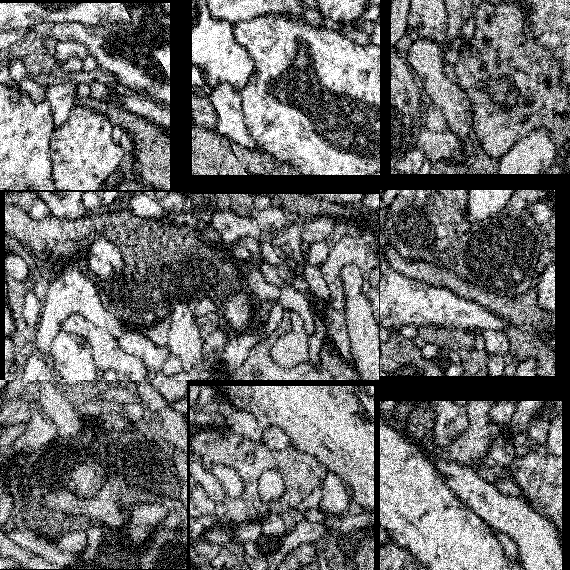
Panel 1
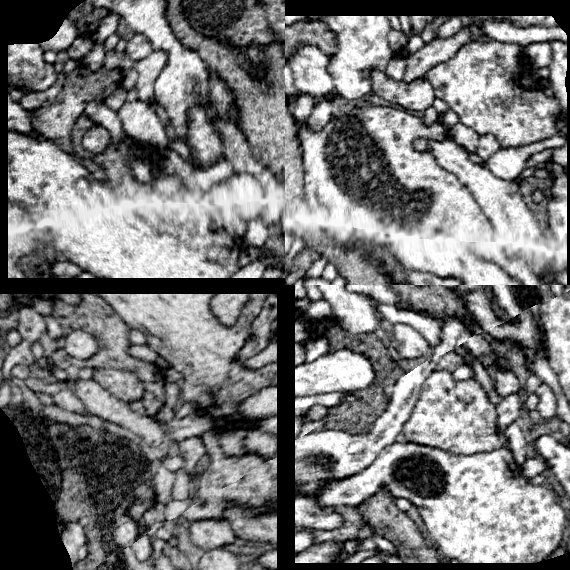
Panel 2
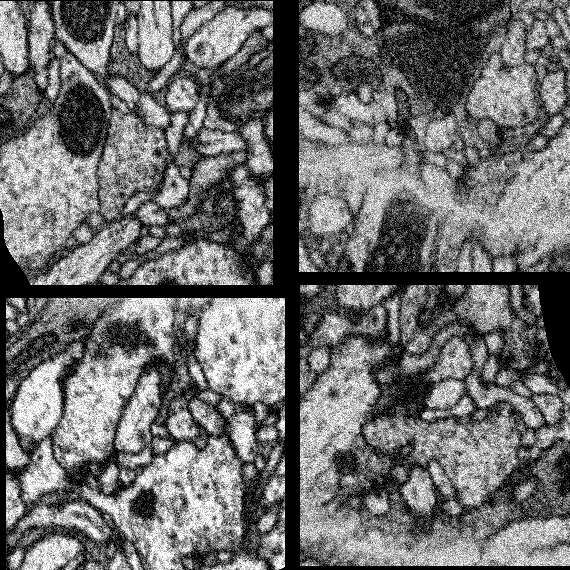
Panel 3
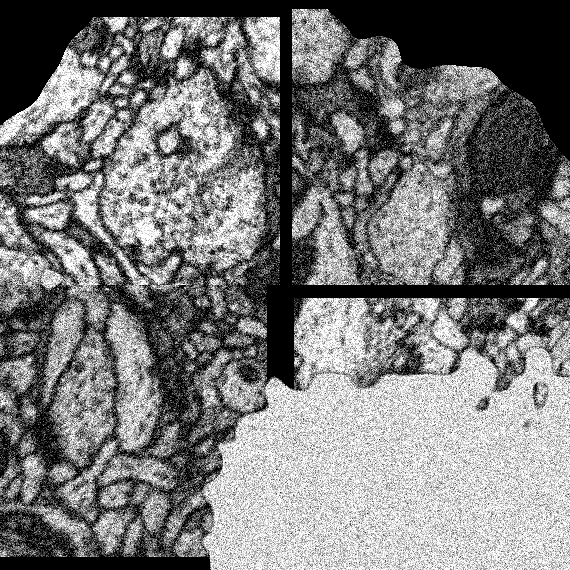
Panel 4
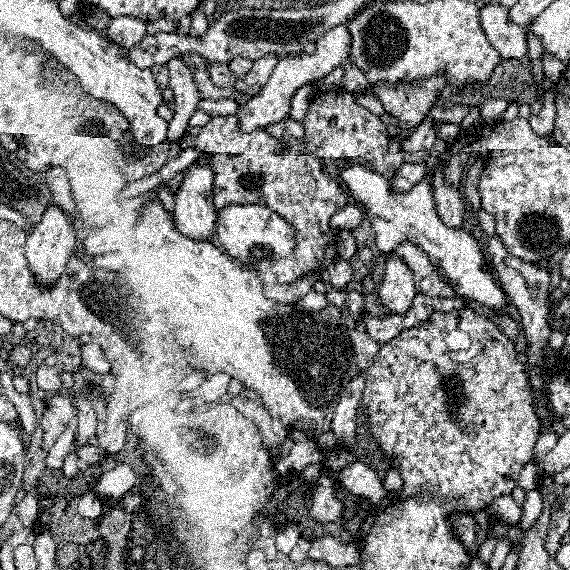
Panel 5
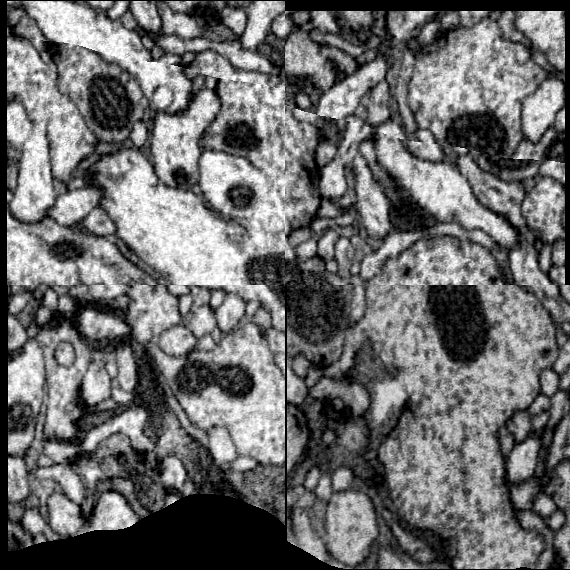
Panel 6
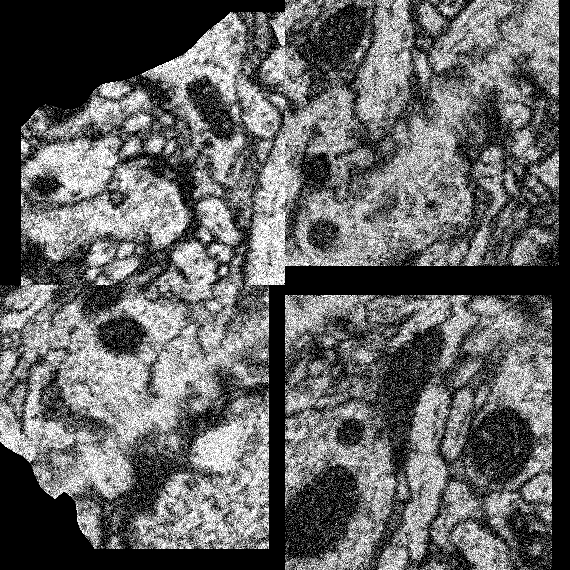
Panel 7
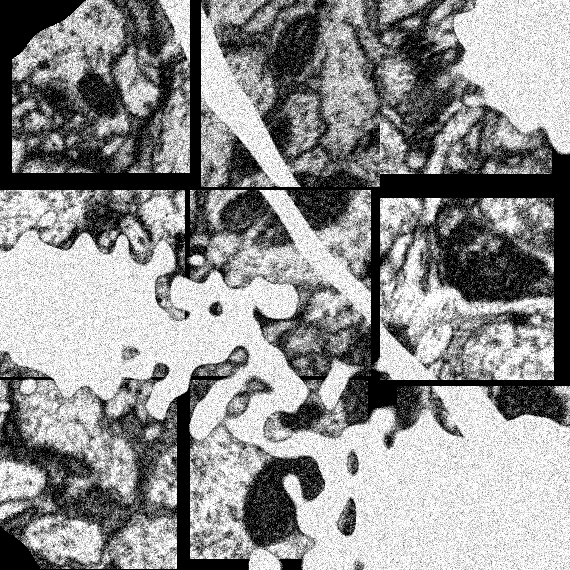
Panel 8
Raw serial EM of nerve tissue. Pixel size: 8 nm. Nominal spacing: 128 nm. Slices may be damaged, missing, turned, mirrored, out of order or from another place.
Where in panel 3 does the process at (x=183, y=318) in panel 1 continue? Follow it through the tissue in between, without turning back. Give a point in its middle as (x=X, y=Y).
(x=155, y=42)

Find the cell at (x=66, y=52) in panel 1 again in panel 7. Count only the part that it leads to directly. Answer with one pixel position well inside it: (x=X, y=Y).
(x=428, y=17)

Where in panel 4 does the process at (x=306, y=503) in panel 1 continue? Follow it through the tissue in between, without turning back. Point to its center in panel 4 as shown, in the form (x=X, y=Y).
(x=305, y=216)

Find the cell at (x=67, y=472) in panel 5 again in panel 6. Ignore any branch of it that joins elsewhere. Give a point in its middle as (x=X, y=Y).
(x=96, y=386)

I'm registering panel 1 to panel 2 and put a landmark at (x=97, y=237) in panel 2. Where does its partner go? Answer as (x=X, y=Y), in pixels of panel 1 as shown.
(x=364, y=456)

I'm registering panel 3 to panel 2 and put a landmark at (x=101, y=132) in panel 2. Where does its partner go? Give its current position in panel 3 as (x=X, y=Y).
(x=465, y=358)

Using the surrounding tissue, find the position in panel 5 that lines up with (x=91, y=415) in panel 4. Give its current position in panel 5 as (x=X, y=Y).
(x=325, y=133)

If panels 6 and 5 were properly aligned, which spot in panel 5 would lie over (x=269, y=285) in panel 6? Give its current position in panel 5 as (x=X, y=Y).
(x=265, y=357)

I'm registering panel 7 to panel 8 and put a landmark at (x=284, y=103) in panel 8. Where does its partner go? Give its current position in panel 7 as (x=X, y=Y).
(x=324, y=92)

